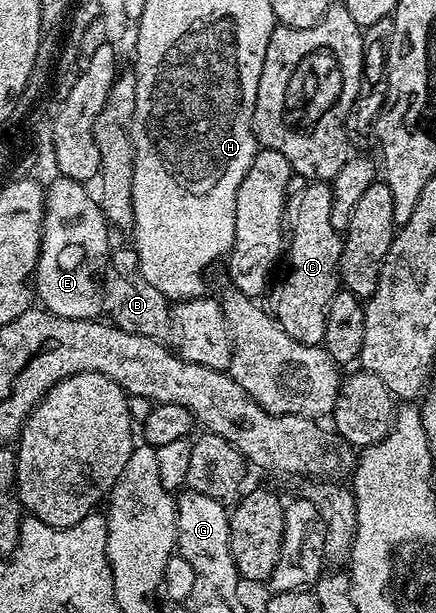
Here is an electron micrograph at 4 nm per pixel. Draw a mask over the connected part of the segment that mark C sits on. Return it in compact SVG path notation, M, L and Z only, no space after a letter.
M309 181L301 190L293 189L286 207L286 230L290 241L286 246L288 275L270 290L270 313L277 324L303 346L318 346L324 341L326 312L330 300L341 289L340 257L342 256L341 231L330 224L332 187L326 182Z

